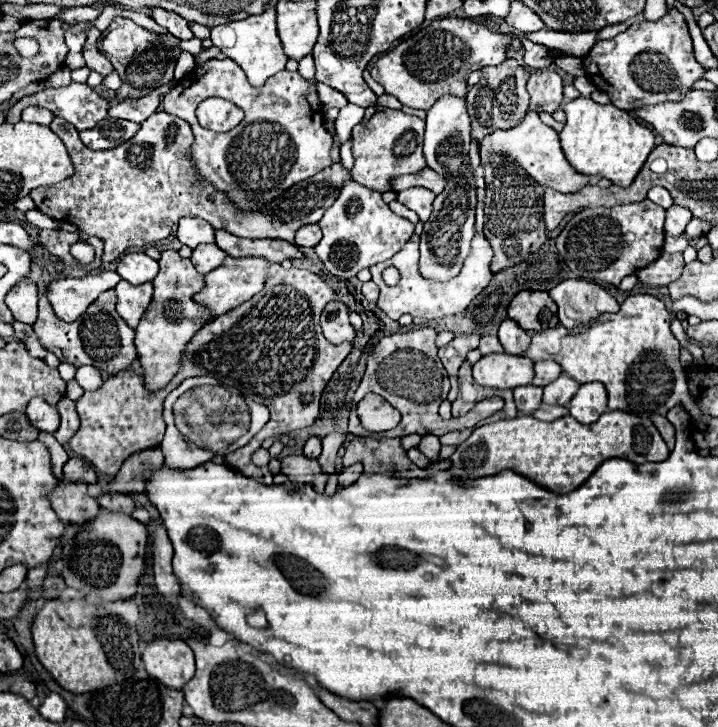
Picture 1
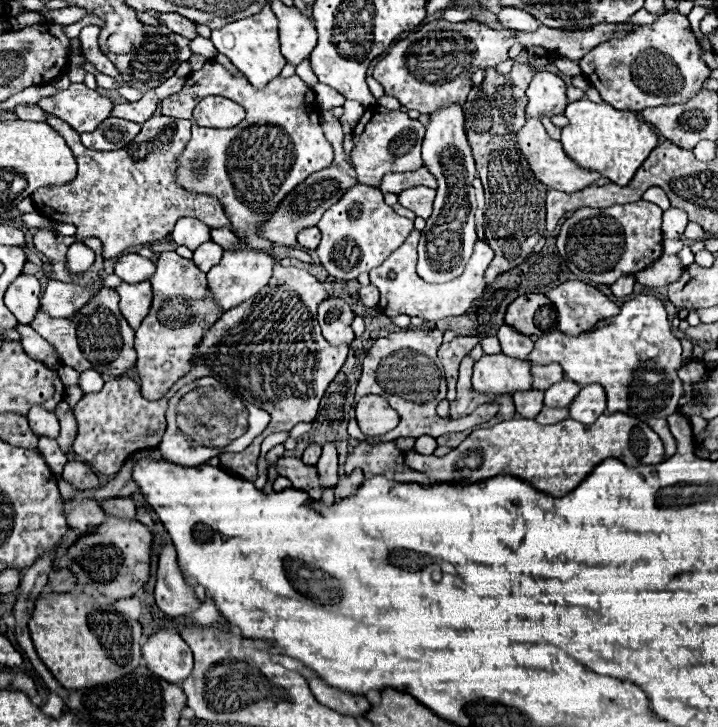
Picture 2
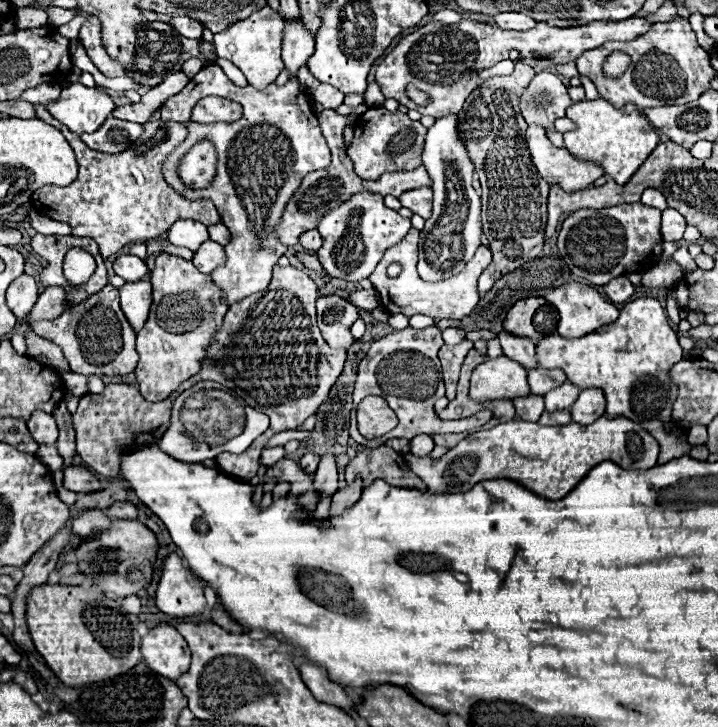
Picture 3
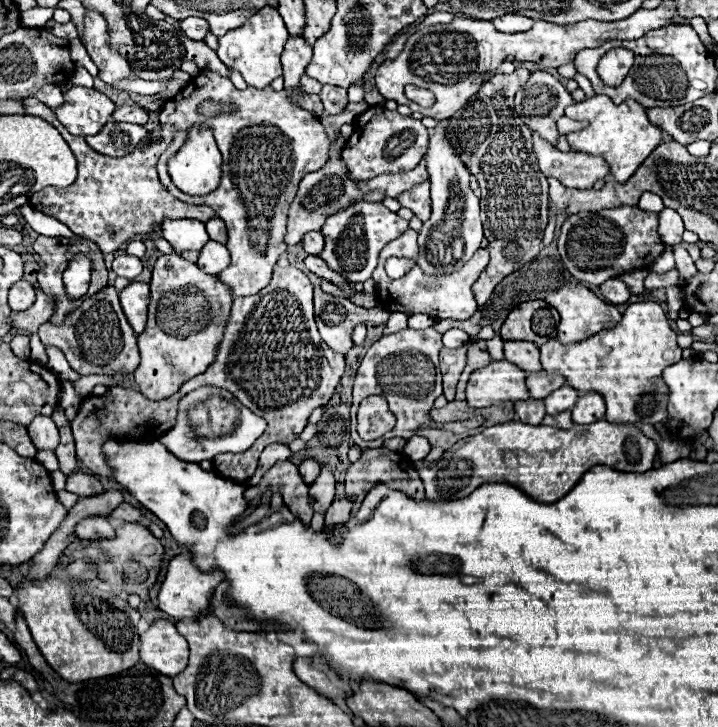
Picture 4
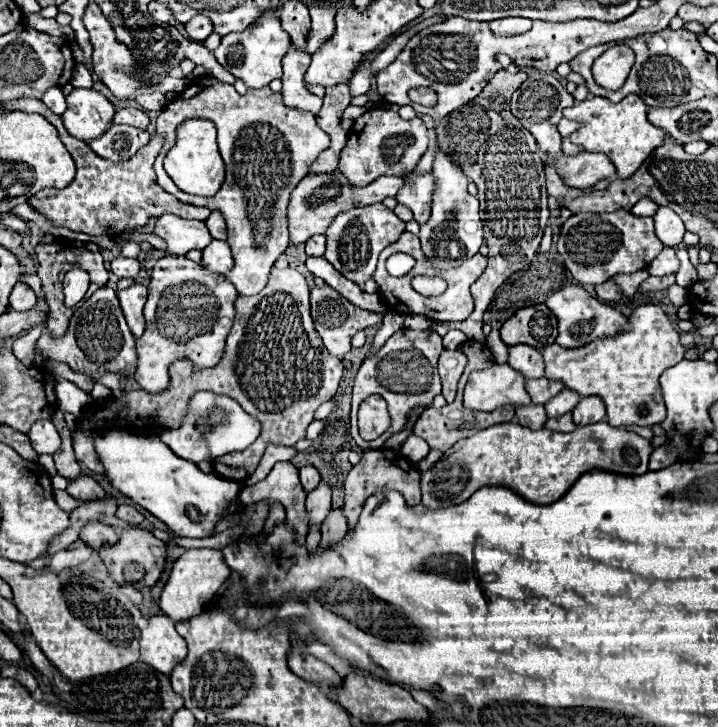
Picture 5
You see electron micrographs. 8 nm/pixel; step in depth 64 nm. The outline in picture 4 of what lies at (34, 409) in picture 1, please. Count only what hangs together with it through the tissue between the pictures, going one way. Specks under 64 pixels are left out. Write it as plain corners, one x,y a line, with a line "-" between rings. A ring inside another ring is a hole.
36,416
28,426
28,434
38,450
54,450
56,444
60,444
58,428
50,416

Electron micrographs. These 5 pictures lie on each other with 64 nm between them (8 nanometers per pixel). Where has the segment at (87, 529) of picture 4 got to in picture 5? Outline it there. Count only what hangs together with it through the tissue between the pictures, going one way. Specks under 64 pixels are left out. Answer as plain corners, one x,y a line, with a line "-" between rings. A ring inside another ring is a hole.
90,522
82,528
80,540
84,540
90,548
102,548
104,544
116,544
118,532
116,528
102,524
102,522

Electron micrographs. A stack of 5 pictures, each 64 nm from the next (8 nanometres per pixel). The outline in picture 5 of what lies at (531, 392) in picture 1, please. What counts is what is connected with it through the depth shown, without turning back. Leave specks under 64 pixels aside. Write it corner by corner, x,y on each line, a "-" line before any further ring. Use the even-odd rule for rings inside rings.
540,404
518,406
516,416
518,416
518,422
528,426
528,428
544,428
544,424
548,420
546,412
544,412
544,406
540,406

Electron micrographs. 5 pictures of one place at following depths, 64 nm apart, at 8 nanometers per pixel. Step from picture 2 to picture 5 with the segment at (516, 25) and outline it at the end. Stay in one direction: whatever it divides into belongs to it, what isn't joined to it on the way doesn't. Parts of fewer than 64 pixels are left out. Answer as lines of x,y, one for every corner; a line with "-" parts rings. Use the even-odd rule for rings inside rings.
502,18
502,20
494,20
490,22
492,32
496,32
496,36
516,36
520,32
528,32
528,28
532,28
532,20
528,18

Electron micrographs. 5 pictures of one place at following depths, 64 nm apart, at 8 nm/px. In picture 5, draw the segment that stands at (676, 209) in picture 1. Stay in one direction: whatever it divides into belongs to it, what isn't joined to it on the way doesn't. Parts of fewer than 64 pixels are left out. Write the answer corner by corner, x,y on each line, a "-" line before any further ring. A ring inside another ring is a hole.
660,206
652,218
654,218
656,236
662,240
664,246
674,248
674,246
682,244
682,236
686,230
684,230
684,224
676,212
672,212
666,206

